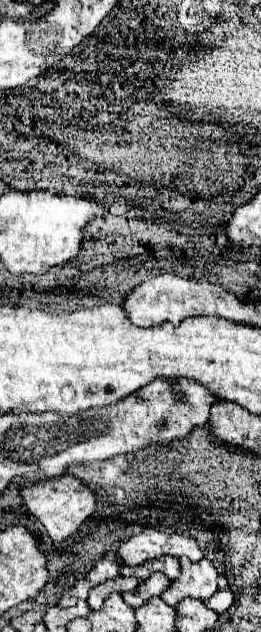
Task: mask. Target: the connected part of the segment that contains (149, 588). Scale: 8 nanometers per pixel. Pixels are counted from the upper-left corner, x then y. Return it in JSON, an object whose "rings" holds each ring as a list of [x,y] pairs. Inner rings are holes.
{"rings":[[[152,575],[148,577],[146,581],[140,583],[140,587],[136,587],[136,591],[132,593],[124,593],[124,601],[132,607],[142,607],[150,597],[156,597],[156,595],[162,595],[166,589],[170,587],[170,579],[166,575]]]}

